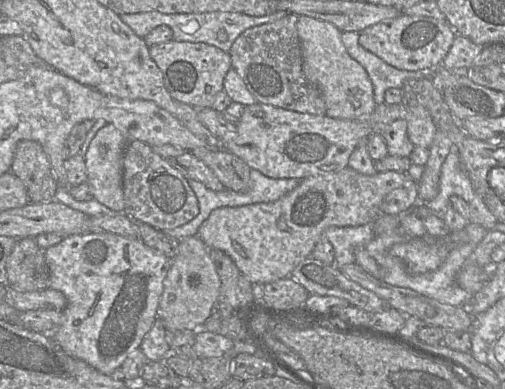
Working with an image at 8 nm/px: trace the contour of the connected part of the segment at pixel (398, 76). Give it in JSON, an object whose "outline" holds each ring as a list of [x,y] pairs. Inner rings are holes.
{"outline":[[[342,32],[342,42],[349,53],[366,70],[374,92],[376,105],[385,102],[384,94],[390,88],[402,88],[404,83],[411,78],[429,78],[432,74],[424,71],[407,71],[397,69],[381,58],[362,47],[358,41],[359,32]]]}

